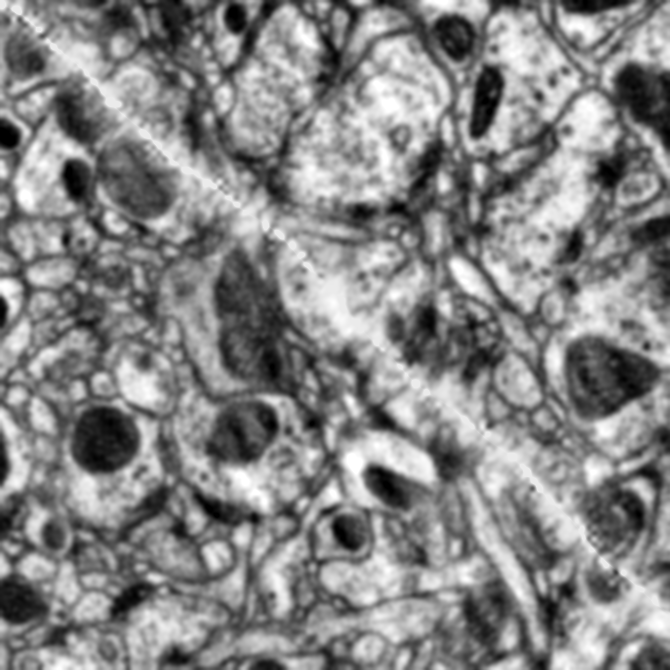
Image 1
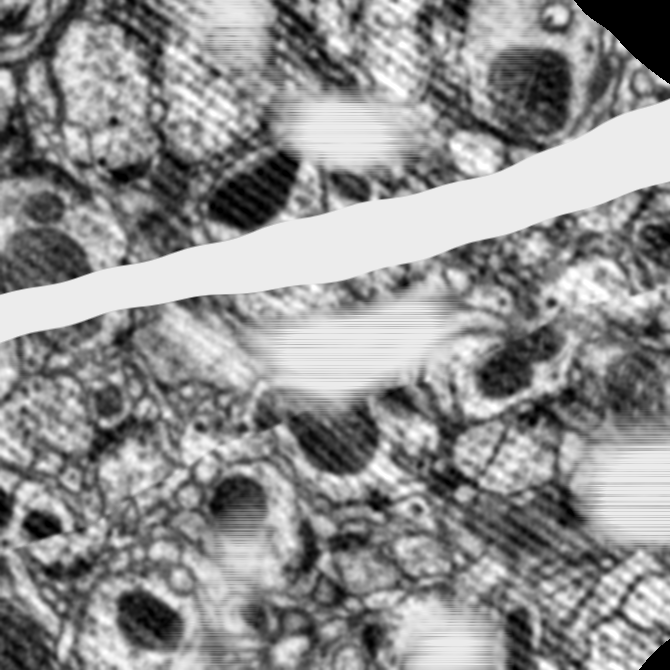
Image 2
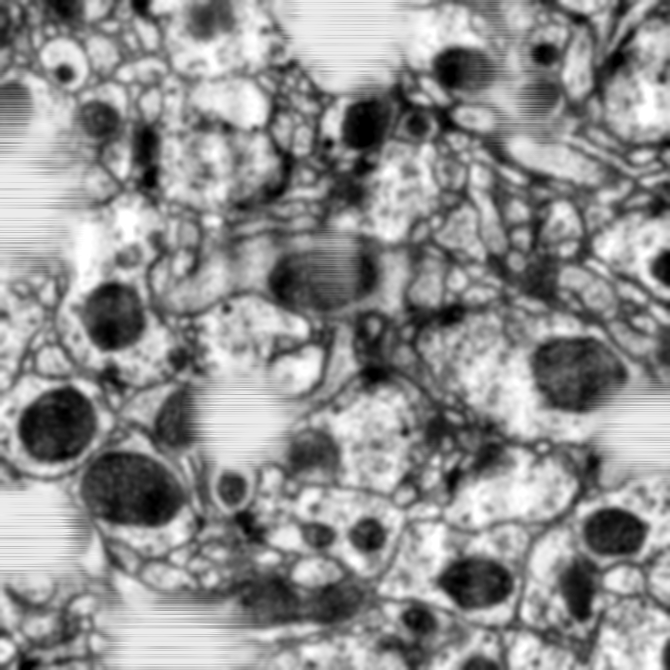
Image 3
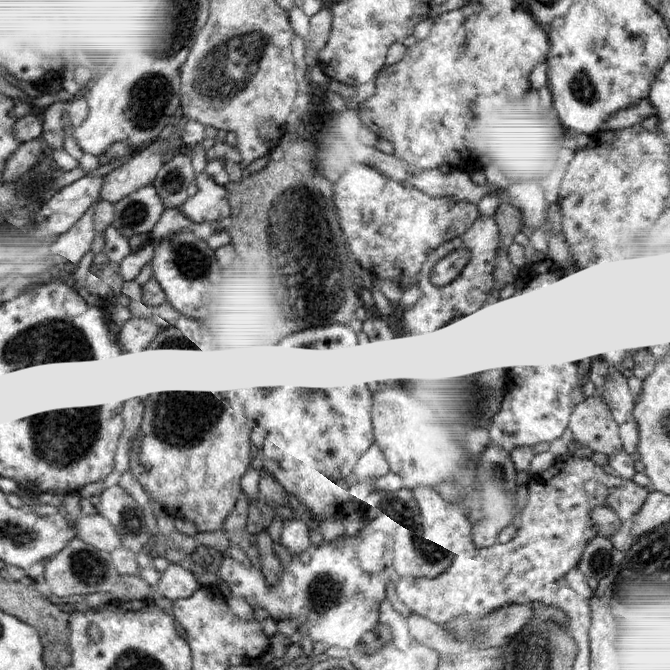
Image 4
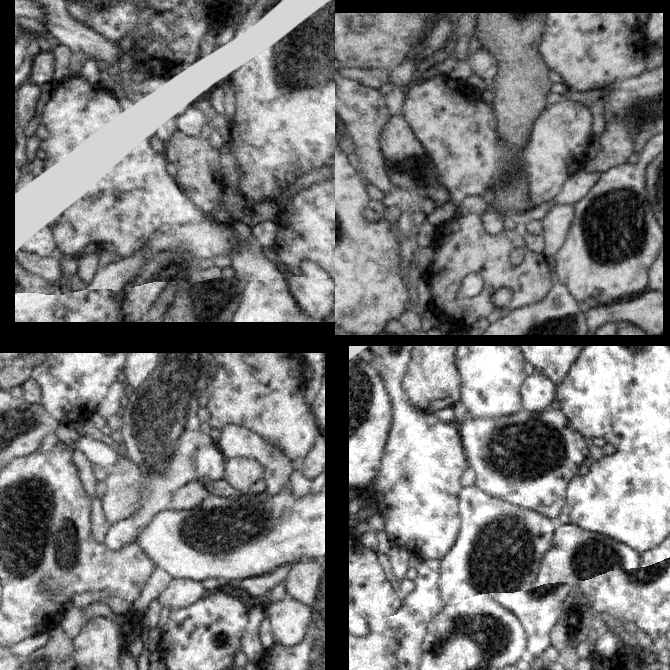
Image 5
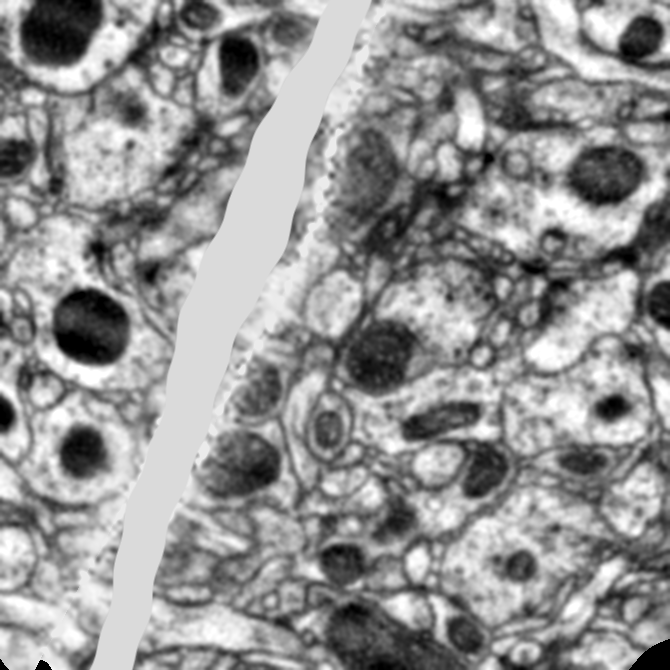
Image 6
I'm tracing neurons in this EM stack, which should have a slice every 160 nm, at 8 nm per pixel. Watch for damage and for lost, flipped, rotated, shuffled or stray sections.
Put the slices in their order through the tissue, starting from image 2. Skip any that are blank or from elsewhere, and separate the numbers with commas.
2, 1, 4, 6, 3, 5

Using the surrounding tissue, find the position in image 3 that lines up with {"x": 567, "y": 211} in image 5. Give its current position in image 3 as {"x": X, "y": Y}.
{"x": 68, "y": 374}

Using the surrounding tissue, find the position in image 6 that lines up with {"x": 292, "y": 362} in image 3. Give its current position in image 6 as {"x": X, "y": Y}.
{"x": 333, "y": 282}

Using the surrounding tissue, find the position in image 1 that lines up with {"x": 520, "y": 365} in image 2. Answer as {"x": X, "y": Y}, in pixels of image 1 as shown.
{"x": 423, "y": 506}

